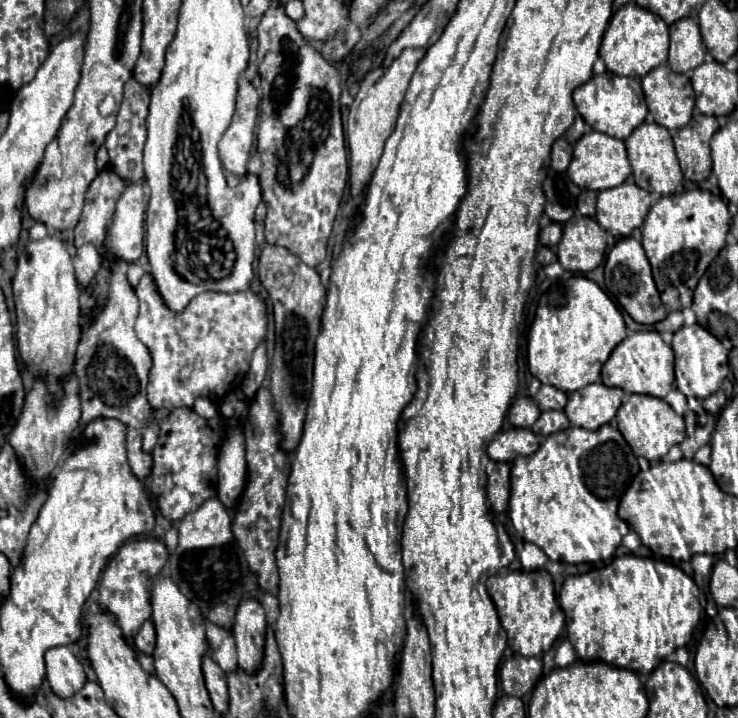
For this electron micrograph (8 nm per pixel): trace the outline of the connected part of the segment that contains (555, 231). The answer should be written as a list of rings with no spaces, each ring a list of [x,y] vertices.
[[[550,223],[548,227],[544,227],[544,231],[540,233],[540,243],[546,247],[556,247],[558,241],[562,237],[562,229],[558,223]]]

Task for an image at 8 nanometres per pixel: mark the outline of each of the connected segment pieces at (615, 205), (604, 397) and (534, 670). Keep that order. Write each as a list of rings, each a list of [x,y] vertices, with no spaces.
[[[634,183],[600,191],[596,201],[596,220],[614,237],[628,237],[648,215],[650,193]]]
[[[590,383],[584,389],[570,393],[564,413],[572,427],[598,429],[616,417],[624,397],[626,393],[618,387]]]
[[[514,655],[502,663],[500,669],[500,685],[506,695],[522,697],[542,679],[542,659],[540,657],[524,657]]]

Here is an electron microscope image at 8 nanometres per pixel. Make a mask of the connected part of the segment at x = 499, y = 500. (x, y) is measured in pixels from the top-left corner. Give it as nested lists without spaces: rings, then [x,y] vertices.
[[[498,463],[496,469],[488,475],[488,503],[498,513],[502,513],[508,507],[508,479],[510,479],[508,463]]]

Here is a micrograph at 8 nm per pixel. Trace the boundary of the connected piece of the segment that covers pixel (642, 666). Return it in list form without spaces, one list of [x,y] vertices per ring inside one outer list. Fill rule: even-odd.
[[[622,555],[600,569],[570,575],[562,585],[558,601],[566,615],[568,641],[574,645],[580,660],[602,661],[648,675],[660,663],[672,659],[674,651],[687,645],[692,638],[703,611],[696,597],[696,588],[696,583],[672,563],[652,557]]]

